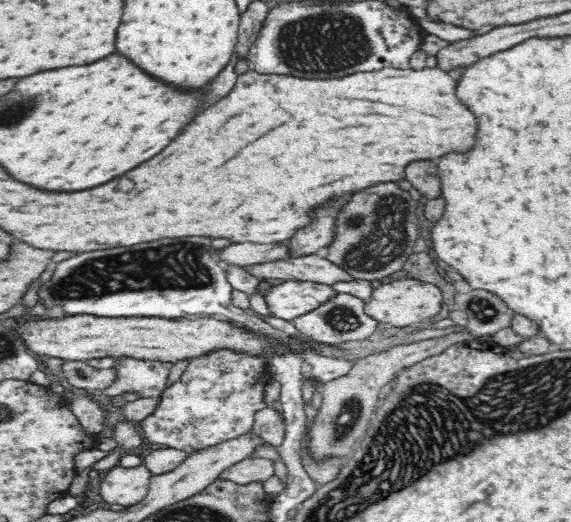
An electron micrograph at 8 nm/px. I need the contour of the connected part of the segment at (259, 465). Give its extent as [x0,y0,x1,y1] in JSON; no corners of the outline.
[219,458,273,485]

